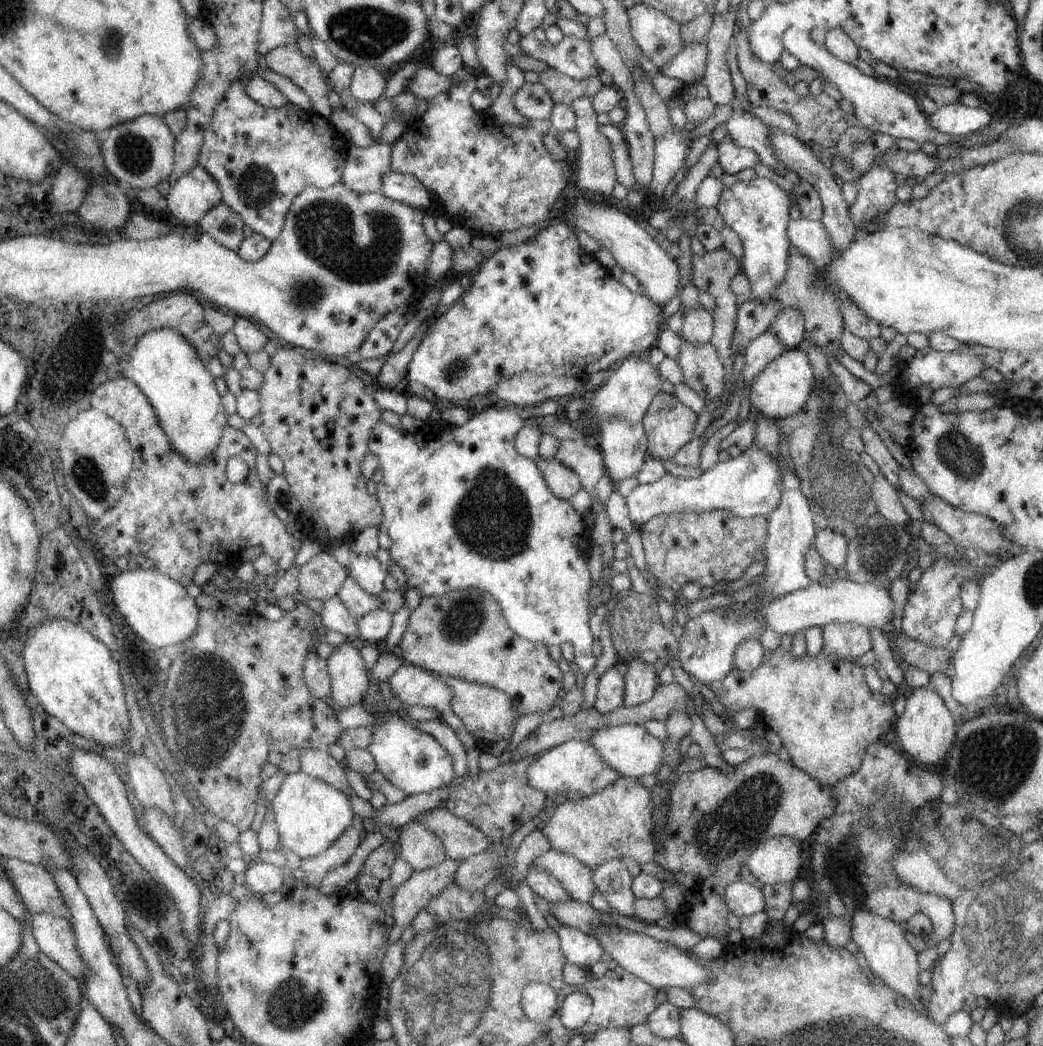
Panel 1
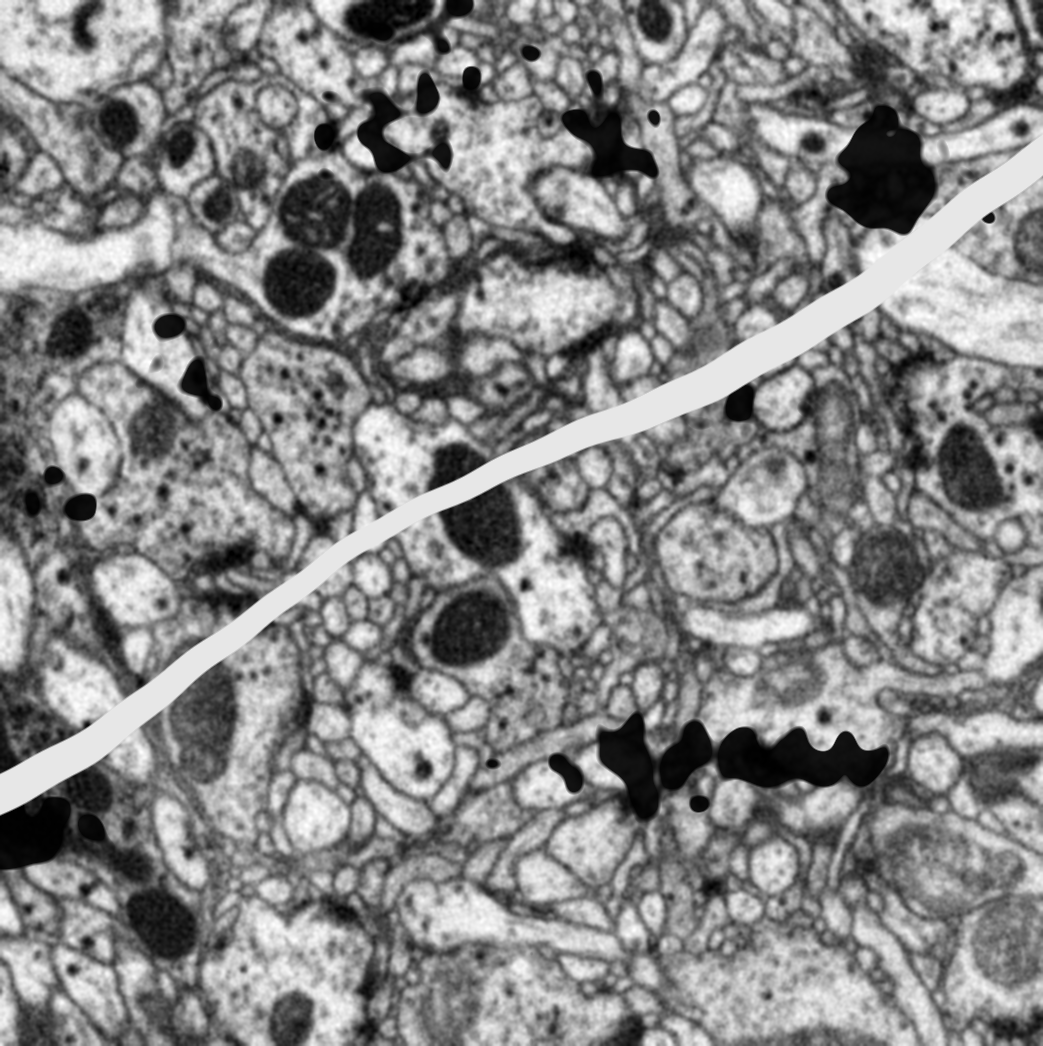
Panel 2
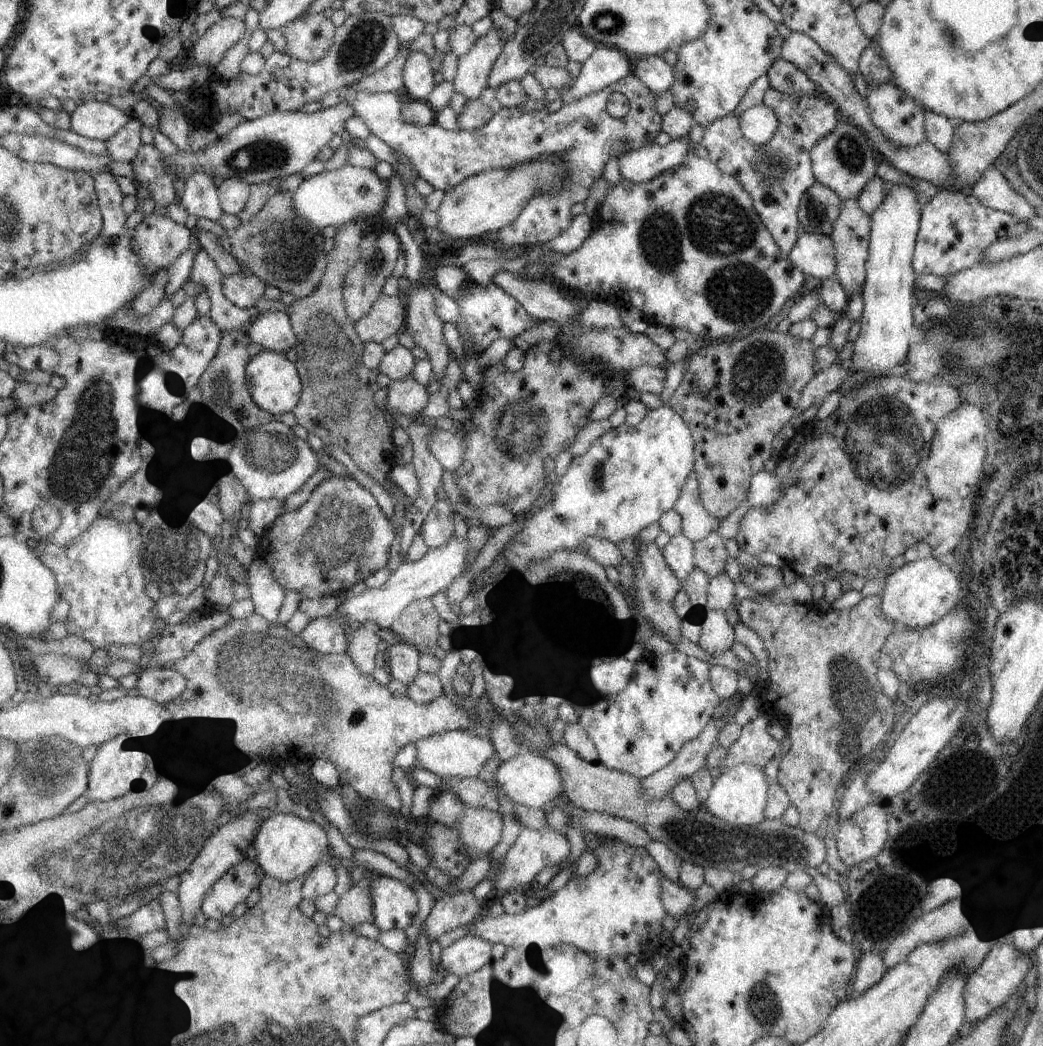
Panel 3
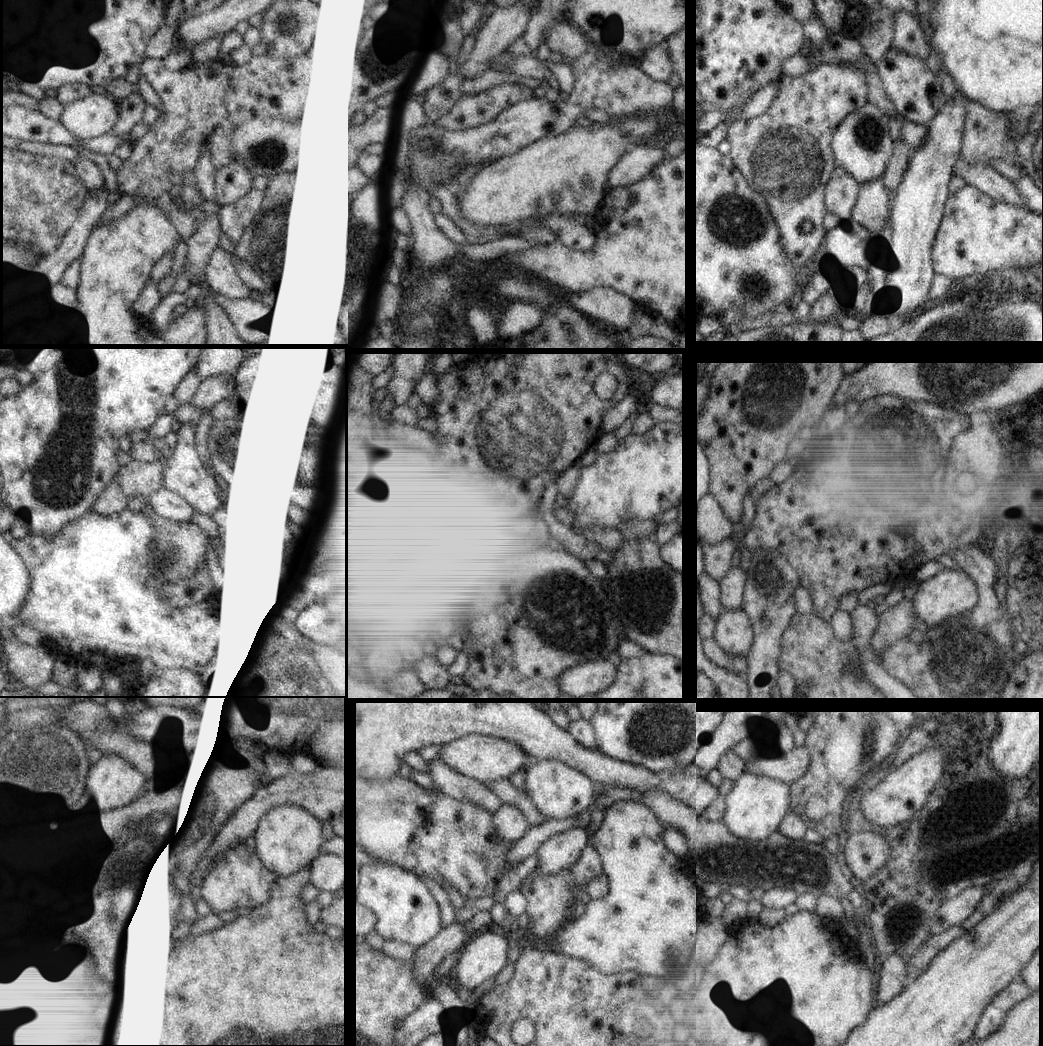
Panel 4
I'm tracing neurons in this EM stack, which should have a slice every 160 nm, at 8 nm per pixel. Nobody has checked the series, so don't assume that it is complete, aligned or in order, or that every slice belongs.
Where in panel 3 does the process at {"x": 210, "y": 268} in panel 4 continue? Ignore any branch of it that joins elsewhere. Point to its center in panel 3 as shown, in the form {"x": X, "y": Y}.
{"x": 245, "y": 291}

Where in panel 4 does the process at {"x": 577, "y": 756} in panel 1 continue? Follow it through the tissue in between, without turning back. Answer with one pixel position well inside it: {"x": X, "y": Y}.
{"x": 560, "y": 791}

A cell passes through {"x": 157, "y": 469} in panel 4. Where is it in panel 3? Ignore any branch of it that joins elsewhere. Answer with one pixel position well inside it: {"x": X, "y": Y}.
{"x": 143, "y": 489}

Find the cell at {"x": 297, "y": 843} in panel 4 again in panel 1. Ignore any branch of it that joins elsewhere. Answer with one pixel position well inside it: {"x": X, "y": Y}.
{"x": 777, "y": 860}

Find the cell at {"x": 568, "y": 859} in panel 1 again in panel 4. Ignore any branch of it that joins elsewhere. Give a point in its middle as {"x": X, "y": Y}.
{"x": 563, "y": 851}

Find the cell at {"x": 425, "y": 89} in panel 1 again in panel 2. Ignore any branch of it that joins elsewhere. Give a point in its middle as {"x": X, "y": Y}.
{"x": 461, "y": 62}

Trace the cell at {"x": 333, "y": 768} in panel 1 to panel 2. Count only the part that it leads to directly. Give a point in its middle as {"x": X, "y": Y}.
{"x": 307, "y": 765}

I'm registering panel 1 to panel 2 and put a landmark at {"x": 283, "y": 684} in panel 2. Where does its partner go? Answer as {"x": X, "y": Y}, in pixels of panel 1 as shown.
{"x": 277, "y": 673}

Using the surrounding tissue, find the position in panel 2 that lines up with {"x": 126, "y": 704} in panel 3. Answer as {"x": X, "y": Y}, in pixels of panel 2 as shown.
{"x": 927, "y": 722}

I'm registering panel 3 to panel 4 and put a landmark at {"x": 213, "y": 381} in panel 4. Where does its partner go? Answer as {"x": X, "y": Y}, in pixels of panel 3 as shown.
{"x": 227, "y": 382}

